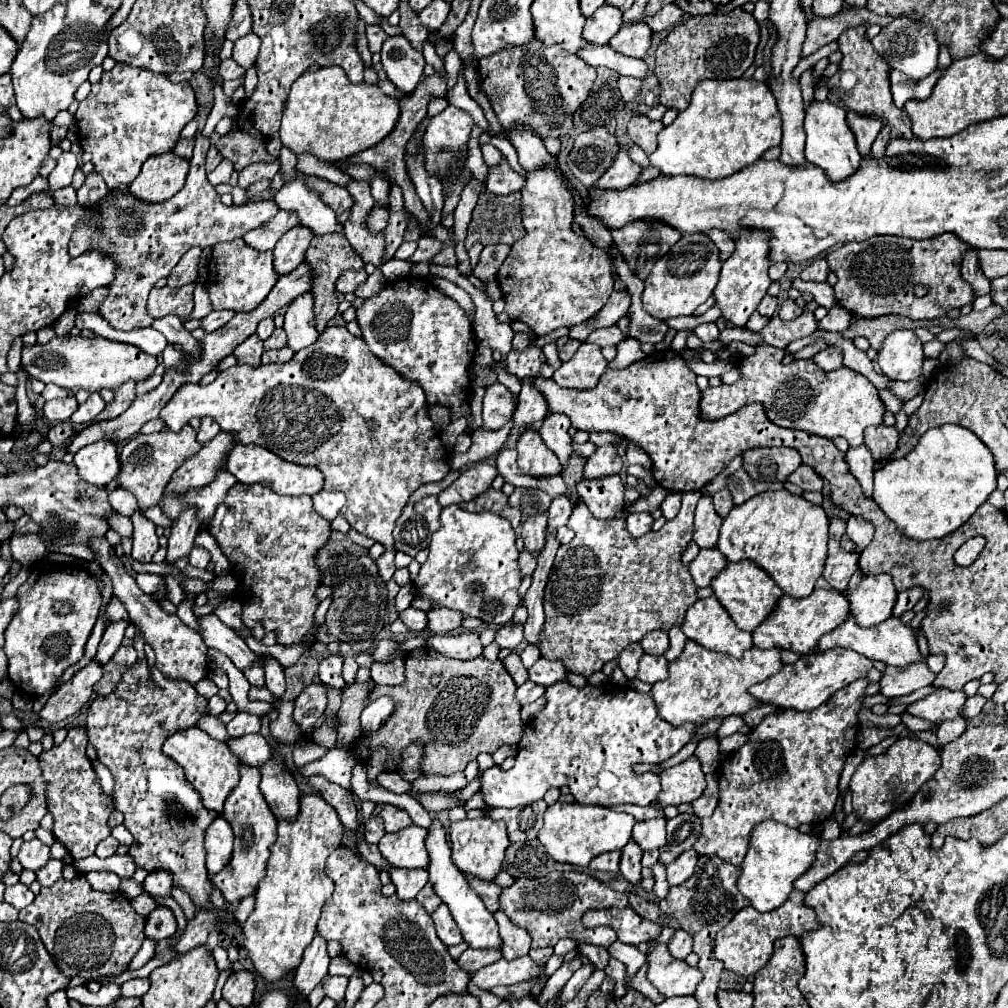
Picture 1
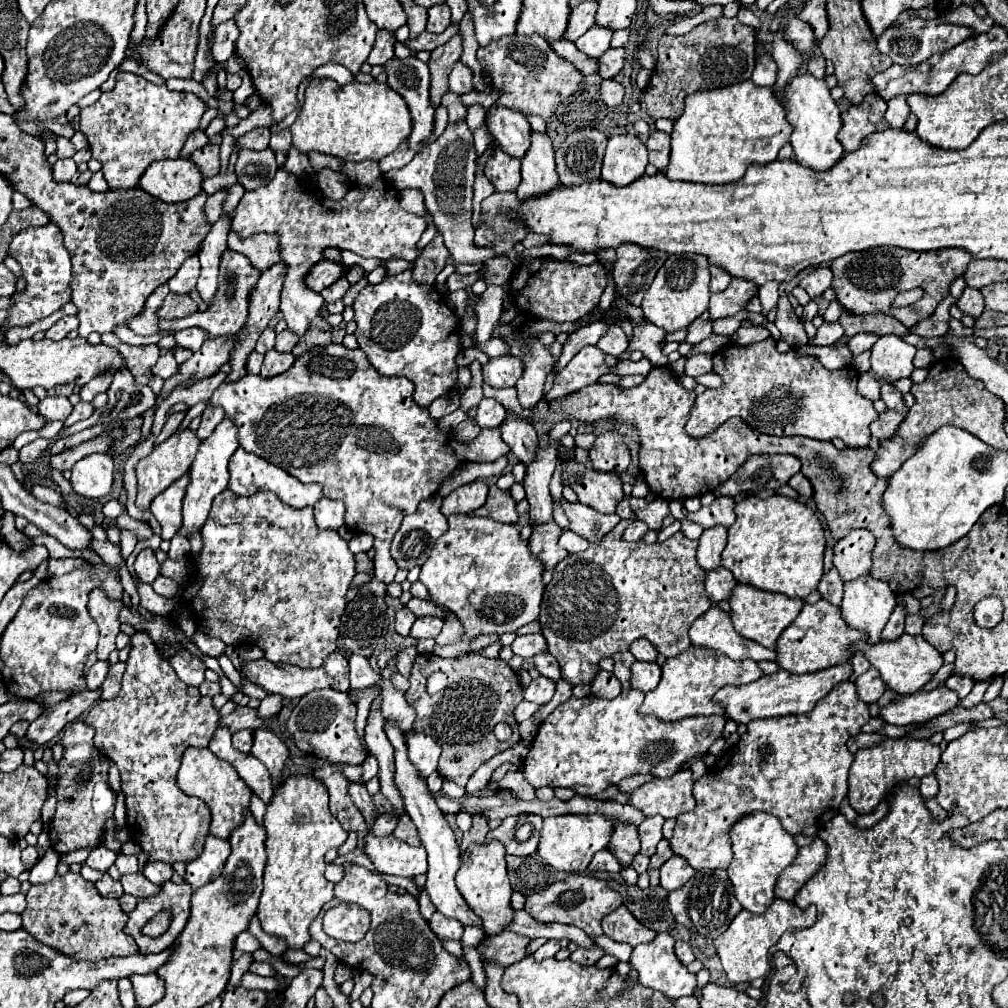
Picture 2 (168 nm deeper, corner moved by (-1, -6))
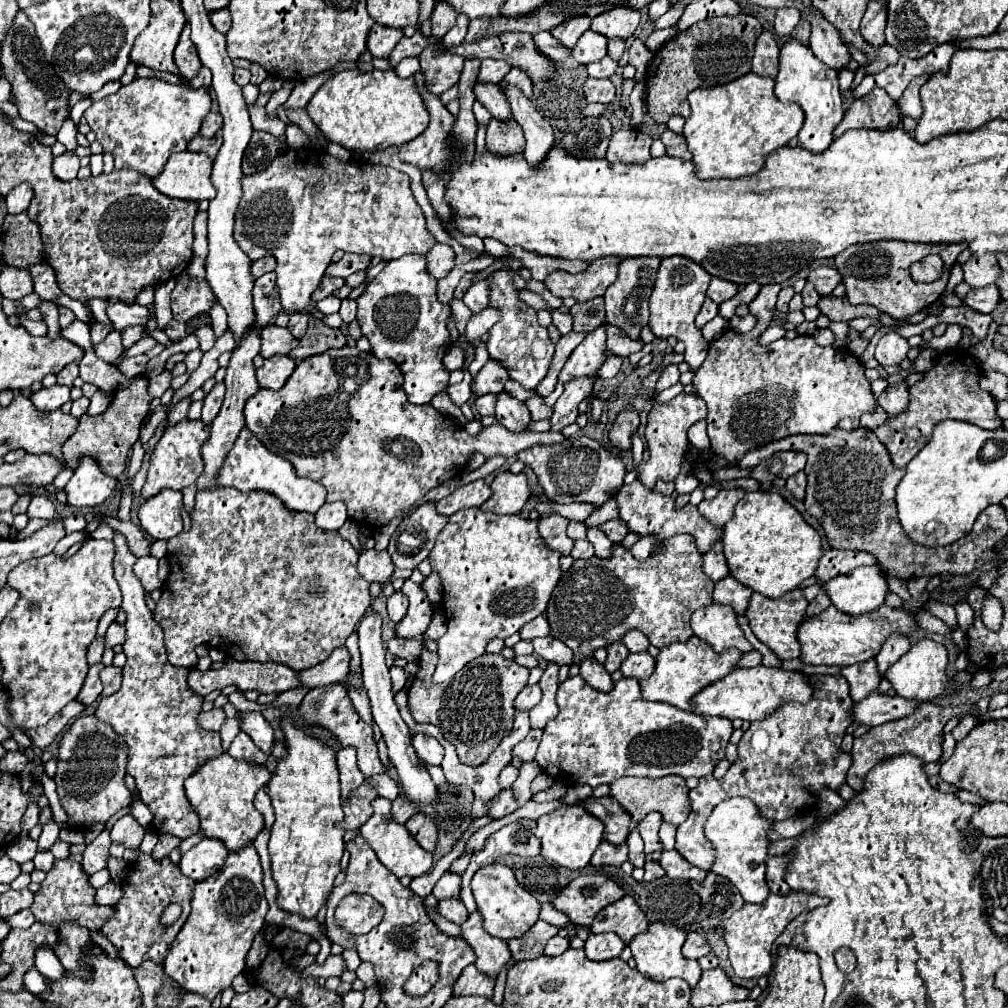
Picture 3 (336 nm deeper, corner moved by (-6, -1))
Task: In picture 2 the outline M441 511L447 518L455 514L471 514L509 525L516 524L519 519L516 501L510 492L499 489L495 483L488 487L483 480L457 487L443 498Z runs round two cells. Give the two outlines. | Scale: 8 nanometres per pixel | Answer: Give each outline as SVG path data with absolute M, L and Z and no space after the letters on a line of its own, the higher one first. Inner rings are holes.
M483 480L461 485L443 498L441 511L447 518L455 514L471 514L484 505L488 492L489 487Z
M495 483L489 487L484 505L474 510L471 515L487 517L509 525L516 524L519 519L519 513L516 512L516 501L512 499L509 491L499 489Z

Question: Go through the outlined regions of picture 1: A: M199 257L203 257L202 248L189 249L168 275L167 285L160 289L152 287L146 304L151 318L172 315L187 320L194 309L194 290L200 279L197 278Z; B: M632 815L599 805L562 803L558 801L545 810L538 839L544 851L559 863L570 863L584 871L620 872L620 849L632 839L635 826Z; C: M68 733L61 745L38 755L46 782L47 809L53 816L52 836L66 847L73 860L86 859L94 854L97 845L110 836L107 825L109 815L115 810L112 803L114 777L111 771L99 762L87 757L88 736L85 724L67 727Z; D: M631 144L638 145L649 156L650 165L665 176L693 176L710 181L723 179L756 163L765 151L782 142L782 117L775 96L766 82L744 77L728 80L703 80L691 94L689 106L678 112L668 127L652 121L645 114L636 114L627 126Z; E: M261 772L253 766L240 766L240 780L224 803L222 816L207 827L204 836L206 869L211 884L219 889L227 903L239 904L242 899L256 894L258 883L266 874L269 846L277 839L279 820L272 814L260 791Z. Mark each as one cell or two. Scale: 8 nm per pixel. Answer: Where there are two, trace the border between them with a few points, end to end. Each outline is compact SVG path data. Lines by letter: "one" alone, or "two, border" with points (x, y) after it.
A: two, border (196, 282), (192, 281), (176, 288), (166, 286)
B: two, border (619, 851), (611, 850), (595, 856), (588, 863), (587, 867), (589, 870)
C: two, border (92, 762), (93, 771), (100, 787), (106, 794), (111, 796)
D: two, border (664, 127), (657, 134), (656, 149), (648, 155)
E: two, border (221, 816), (231, 827), (233, 836), (232, 851), (228, 861), (215, 874), (210, 876)

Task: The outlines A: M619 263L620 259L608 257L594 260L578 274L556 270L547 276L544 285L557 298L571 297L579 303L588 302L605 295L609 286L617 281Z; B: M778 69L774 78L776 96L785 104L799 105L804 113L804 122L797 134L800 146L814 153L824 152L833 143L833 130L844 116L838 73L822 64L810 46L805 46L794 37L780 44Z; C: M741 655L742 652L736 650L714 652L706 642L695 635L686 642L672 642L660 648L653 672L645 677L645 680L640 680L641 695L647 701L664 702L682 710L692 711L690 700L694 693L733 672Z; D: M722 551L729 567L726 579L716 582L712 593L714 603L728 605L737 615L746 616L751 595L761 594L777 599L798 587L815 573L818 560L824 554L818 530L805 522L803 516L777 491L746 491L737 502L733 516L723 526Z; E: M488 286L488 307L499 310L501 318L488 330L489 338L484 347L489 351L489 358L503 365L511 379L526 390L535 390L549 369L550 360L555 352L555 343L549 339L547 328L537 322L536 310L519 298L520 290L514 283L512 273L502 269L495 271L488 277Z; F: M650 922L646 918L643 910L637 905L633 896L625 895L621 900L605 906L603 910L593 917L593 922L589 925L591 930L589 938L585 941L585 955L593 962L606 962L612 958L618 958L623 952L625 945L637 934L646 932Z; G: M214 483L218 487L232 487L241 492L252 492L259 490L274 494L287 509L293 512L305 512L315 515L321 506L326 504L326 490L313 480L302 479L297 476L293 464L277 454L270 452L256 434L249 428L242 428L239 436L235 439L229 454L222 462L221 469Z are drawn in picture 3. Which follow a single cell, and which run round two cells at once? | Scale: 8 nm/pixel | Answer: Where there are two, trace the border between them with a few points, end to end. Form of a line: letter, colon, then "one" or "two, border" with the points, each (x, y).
A: one
B: one
C: one
D: two, border (729, 575), (738, 582), (743, 583), (753, 593)
E: one
F: two, border (591, 933), (614, 931), (625, 944)
G: one

